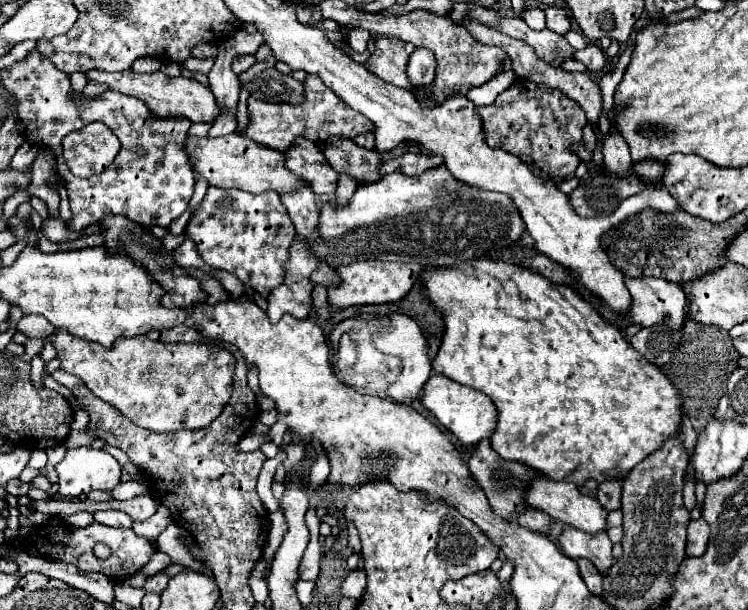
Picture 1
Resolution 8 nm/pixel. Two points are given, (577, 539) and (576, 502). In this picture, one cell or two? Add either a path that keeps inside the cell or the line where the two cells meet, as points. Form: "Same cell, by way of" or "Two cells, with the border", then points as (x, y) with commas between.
Two cells, with the border (565, 525), (575, 527), (577, 530), (580, 531), (585, 531), (585, 534), (595, 535), (599, 534), (600, 531), (607, 531)

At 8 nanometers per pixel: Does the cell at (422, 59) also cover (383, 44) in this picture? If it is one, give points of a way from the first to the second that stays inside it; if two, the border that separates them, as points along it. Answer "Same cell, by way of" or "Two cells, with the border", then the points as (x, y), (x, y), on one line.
Two cells, with the border (417, 48), (413, 52), (413, 55), (409, 58), (407, 74), (409, 77), (409, 82), (411, 82), (413, 86), (423, 89)

